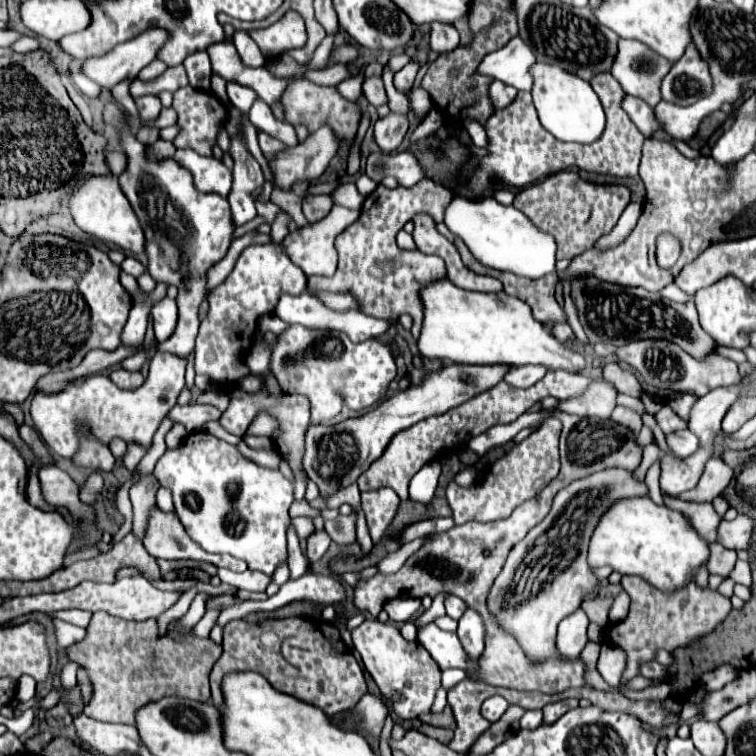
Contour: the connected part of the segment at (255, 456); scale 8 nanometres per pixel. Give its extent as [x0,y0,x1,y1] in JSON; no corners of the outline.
[238,440,280,468]

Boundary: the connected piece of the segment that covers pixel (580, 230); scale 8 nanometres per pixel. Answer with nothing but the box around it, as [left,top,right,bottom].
[512,170,630,260]

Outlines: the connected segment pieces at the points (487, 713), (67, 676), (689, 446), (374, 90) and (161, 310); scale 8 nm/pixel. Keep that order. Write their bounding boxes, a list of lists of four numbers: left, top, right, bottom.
[[482,696,510,722],[60,664,78,692],[666,430,698,458],[362,78,388,108],[150,298,178,342]]

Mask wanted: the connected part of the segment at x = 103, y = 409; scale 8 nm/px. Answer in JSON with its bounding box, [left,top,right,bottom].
[32,352,188,458]

